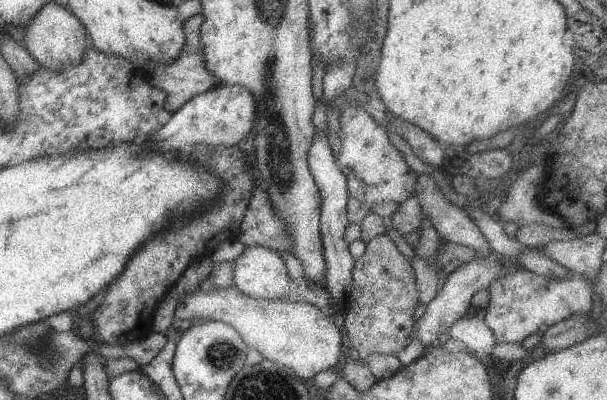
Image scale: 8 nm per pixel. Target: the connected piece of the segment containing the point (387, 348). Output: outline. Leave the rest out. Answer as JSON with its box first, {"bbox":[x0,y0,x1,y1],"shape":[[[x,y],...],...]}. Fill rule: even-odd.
{"bbox":[342,233,418,362],"shape":[[[384,233],[370,238],[370,241],[365,244],[364,253],[353,259],[352,287],[348,297],[344,297],[342,301],[342,314],[348,343],[358,353],[356,361],[360,359],[362,362],[368,355],[376,355],[376,353],[395,356],[398,351],[408,345],[408,335],[412,333],[413,324],[411,316],[418,303],[414,275],[411,263],[406,261],[406,257],[396,249],[392,239]]]}

